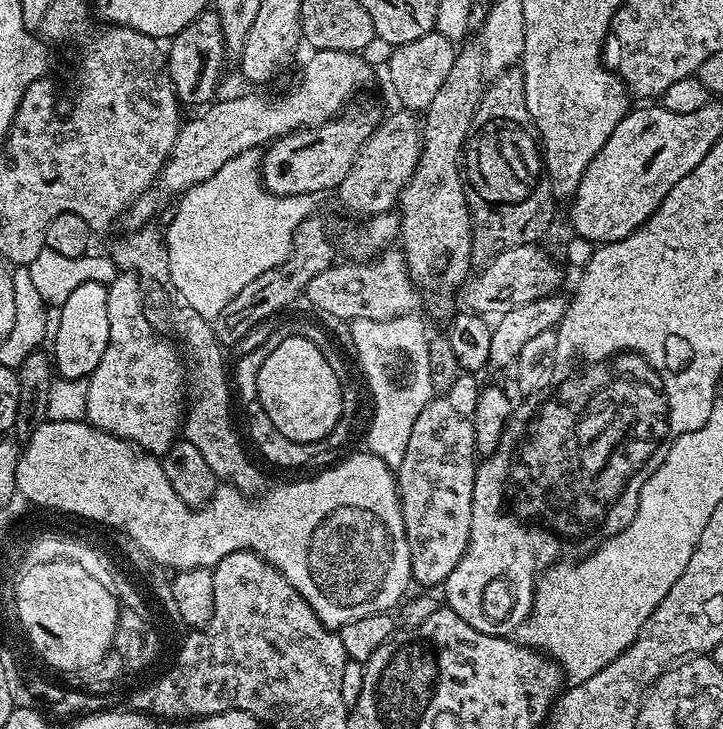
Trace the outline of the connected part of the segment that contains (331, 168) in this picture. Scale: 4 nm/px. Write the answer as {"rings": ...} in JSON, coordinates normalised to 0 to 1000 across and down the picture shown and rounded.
{"rings":[[[480,144],[470,158],[450,170],[414,176],[369,199],[362,214],[362,246],[367,258],[382,269],[432,269],[437,263],[469,259],[470,251],[484,239],[501,200],[512,189],[528,163],[517,144]]]}

